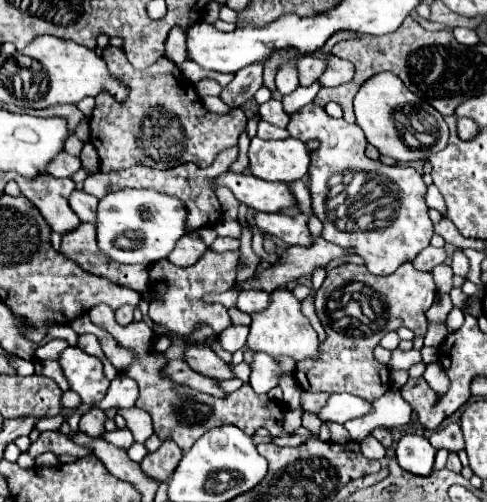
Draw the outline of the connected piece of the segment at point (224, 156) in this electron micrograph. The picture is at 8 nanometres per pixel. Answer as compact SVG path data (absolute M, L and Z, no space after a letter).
M238 146L220 152L216 156L214 164L208 166L208 168L200 168L200 166L188 162L188 164L180 164L180 166L168 168L168 170L154 170L154 168L148 168L148 166L132 166L132 168L114 170L114 172L108 172L108 174L96 172L96 174L90 174L84 180L84 190L88 194L94 194L96 198L102 198L104 194L120 190L120 188L152 188L152 190L156 190L160 194L176 196L178 200L182 200L182 204L186 206L186 212L188 212L188 216L186 216L186 228L194 230L194 228L200 228L200 226L212 226L222 216L220 202L218 202L214 190L208 186L208 180L212 176L216 176L216 174L226 172L236 158L238 158Z

